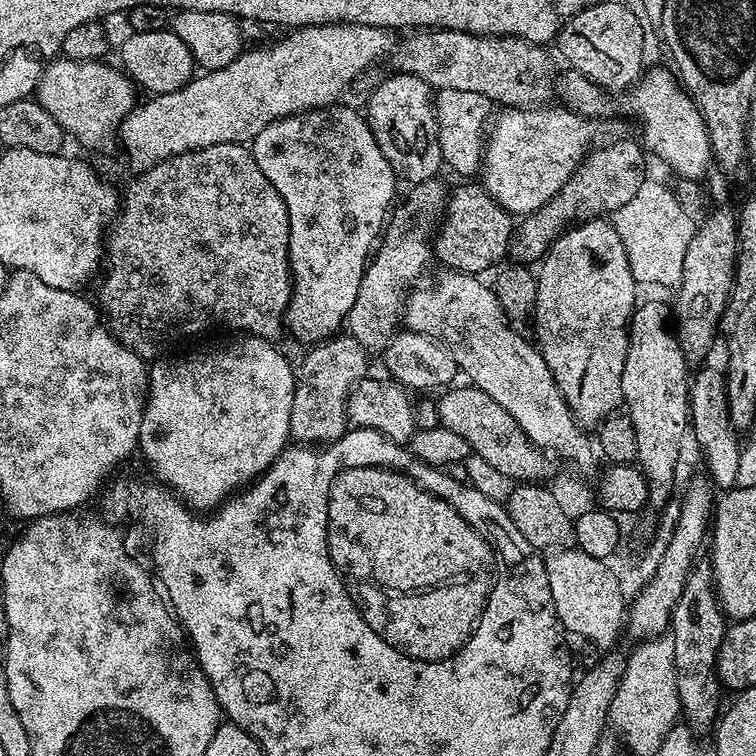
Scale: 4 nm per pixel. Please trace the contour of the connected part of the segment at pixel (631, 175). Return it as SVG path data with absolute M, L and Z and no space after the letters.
M620 138L605 143L589 152L585 156L584 161L576 168L576 173L554 194L554 198L550 198L550 202L546 202L546 206L542 206L537 212L531 212L519 221L518 227L514 232L514 256L516 252L515 259L517 261L539 261L544 253L547 252L550 245L564 233L566 228L571 228L577 222L583 222L614 213L615 210L628 203L634 197L639 184L644 179L644 173L641 172L644 168L643 147L638 142L637 145L630 140L624 139Z

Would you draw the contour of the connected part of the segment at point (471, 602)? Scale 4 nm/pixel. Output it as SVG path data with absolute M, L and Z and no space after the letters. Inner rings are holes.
M344 464L344 468L332 472L328 492L324 492L324 556L328 556L328 568L332 568L336 584L344 588L344 596L348 596L348 604L352 604L352 612L360 616L360 624L364 624L384 648L392 648L396 656L404 656L404 660L412 660L412 664L448 664L448 660L456 660L456 656L476 640L476 632L480 632L480 624L484 624L484 616L488 616L488 604L492 604L492 596L496 596L496 588L500 588L500 576L504 576L504 568L508 568L508 560L500 556L500 548L496 548L448 496L424 488L412 472L392 468L392 464Z

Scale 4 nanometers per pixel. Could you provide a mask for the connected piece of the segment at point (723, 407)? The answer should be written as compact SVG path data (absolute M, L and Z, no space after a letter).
M704 368L697 375L693 375L689 385L689 417L690 426L696 432L698 442L702 446L704 464L710 472L713 480L711 483L720 490L734 488L737 483L738 464L740 456L740 440L737 440L736 430L732 427L732 420L729 418L728 412L728 396L727 396L727 381L725 375L714 368Z

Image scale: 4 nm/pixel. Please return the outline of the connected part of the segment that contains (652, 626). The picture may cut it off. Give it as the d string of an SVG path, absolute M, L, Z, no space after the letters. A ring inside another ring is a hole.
M689 487L679 497L681 514L678 516L677 525L674 526L673 536L670 538L668 549L662 556L662 562L655 571L652 580L631 601L626 612L626 632L636 638L649 638L662 636L669 631L672 623L672 611L678 598L682 598L682 590L686 578L692 573L697 563L696 555L700 547L710 536L710 525L713 523L714 495L713 489Z

